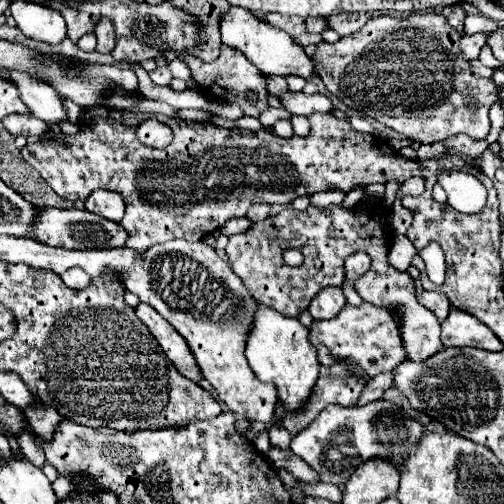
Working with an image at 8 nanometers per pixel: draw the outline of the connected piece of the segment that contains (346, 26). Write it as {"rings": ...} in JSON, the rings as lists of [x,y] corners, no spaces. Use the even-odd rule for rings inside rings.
{"rings":[[[353,12],[353,14],[335,14],[329,16],[331,28],[339,34],[339,36],[349,36],[353,32],[357,32],[365,22],[369,20],[369,14],[363,12]]]}

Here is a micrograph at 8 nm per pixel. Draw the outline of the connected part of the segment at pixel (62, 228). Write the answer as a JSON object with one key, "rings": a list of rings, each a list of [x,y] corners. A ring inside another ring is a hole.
{"rings":[[[43,208],[41,210],[41,232],[33,236],[49,246],[61,246],[61,248],[73,248],[73,250],[91,250],[91,248],[121,248],[127,242],[127,232],[121,228],[121,224],[113,220],[105,220],[97,214],[91,214],[87,210],[77,208]]]}

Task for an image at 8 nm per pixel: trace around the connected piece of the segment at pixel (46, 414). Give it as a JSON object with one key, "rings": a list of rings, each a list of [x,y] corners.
{"rings":[[[45,404],[39,406],[27,406],[23,408],[29,426],[39,434],[45,436],[45,440],[49,440],[49,436],[53,434],[53,428],[57,428],[57,424],[61,422],[61,416],[55,408],[49,408]]]}

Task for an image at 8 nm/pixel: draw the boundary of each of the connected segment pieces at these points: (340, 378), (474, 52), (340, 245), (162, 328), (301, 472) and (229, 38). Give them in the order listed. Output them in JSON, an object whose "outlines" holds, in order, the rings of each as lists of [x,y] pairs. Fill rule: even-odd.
{"outlines":[[[[343,362],[333,364],[329,368],[321,368],[319,380],[313,388],[309,404],[305,406],[305,412],[301,412],[301,416],[293,416],[293,420],[289,420],[285,428],[291,432],[291,436],[295,436],[299,430],[307,428],[307,424],[311,424],[325,406],[355,406],[365,384],[365,372],[357,364]]],[[[479,32],[479,34],[473,34],[473,36],[463,36],[461,38],[461,50],[465,56],[469,56],[469,60],[475,60],[481,52],[481,48],[487,44],[487,38],[489,38],[489,32]]],[[[363,200],[355,208],[347,210],[341,204],[331,204],[329,212],[319,212],[313,204],[299,212],[287,208],[277,216],[269,216],[263,222],[251,224],[249,230],[229,238],[225,248],[233,272],[243,284],[257,296],[257,300],[285,316],[299,318],[307,310],[309,302],[327,286],[345,284],[345,258],[355,252],[365,252],[371,258],[369,272],[355,282],[357,294],[375,306],[391,308],[399,314],[399,328],[407,358],[413,362],[429,360],[443,344],[439,340],[441,324],[437,316],[421,306],[415,298],[415,284],[409,272],[399,272],[389,264],[389,246],[393,240],[393,228],[389,226],[391,208],[383,200]],[[285,248],[297,248],[305,256],[303,264],[291,268],[287,264],[273,264],[273,254],[281,256]]],[[[141,302],[135,308],[135,314],[137,314],[139,320],[145,320],[145,326],[151,330],[151,334],[155,336],[155,340],[159,342],[163,352],[169,356],[173,366],[183,376],[187,376],[189,380],[197,382],[201,378],[197,362],[193,360],[193,356],[189,356],[189,348],[187,348],[185,340],[181,340],[177,330],[169,328],[169,324],[165,324],[165,320],[161,320],[161,316],[157,316],[157,312],[153,308],[149,308],[149,304]]],[[[271,448],[267,456],[277,470],[285,468],[295,478],[299,478],[301,482],[307,482],[307,484],[317,484],[319,482],[319,474],[307,462],[303,462],[299,456],[295,456],[293,452],[283,452],[279,448]]],[[[231,8],[221,18],[221,40],[227,46],[239,48],[263,74],[267,76],[303,76],[305,80],[317,76],[317,70],[313,68],[313,60],[305,54],[303,46],[297,44],[287,32],[281,32],[279,28],[273,28],[269,22],[259,20],[253,12],[245,8]]]]}

